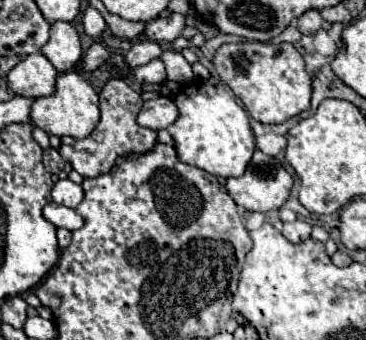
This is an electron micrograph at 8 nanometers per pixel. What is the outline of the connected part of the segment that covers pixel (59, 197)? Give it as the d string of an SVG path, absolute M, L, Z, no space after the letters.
M58 180L52 188L52 198L56 204L76 208L84 200L84 192L80 184L74 184L72 180Z

